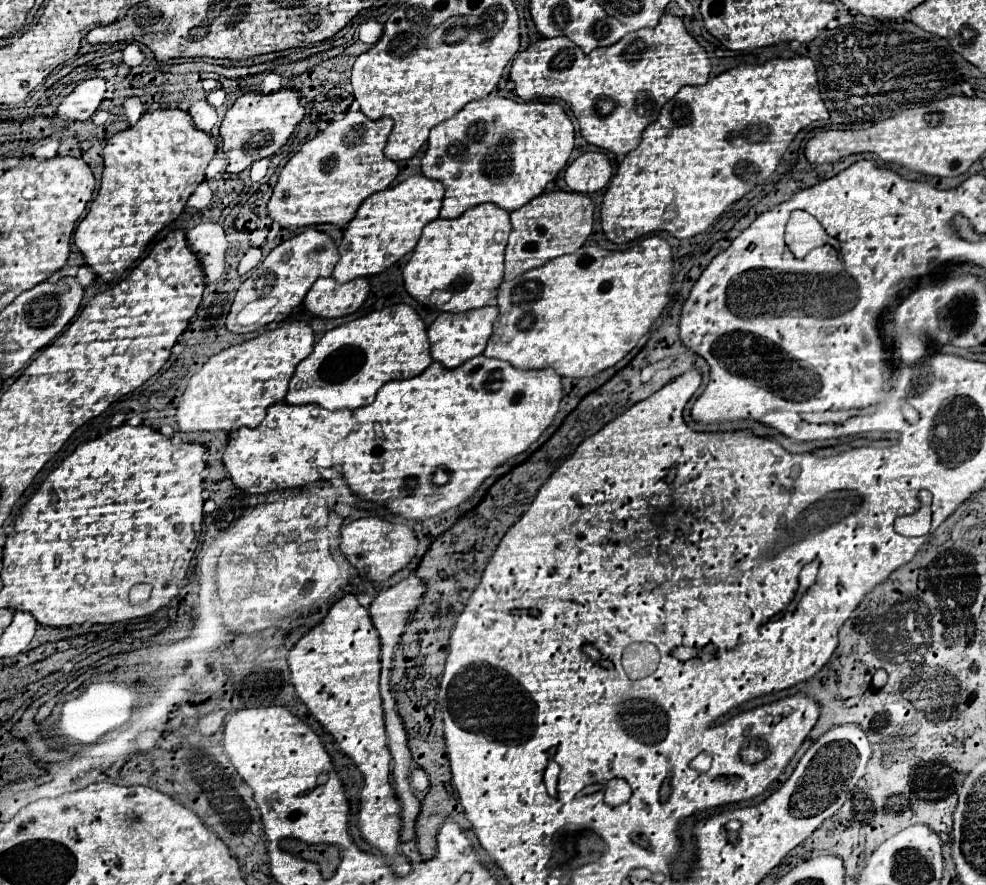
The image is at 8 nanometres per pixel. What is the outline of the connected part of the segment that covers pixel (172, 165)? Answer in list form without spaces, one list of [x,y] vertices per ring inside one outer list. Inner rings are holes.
[[[179,108],[147,112],[133,128],[115,134],[107,142],[101,188],[73,236],[85,264],[99,280],[117,280],[143,256],[153,238],[179,218],[189,196],[205,180],[205,168],[215,152],[213,138],[199,132],[191,116]]]

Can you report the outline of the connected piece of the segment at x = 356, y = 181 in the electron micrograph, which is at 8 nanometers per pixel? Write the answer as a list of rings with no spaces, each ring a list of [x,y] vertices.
[[[353,110],[345,112],[339,120],[329,122],[327,130],[305,142],[283,166],[267,204],[269,218],[287,230],[315,224],[347,228],[361,202],[375,192],[387,190],[397,178],[397,164],[383,154],[391,128],[391,118],[369,120]]]

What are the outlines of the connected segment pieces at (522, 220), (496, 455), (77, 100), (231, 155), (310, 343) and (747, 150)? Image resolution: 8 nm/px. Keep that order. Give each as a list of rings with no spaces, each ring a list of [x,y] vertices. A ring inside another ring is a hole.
[[[545,192],[511,212],[511,224],[513,230],[505,250],[505,280],[513,280],[557,256],[579,250],[593,228],[593,202],[587,194],[579,192]]]
[[[485,356],[471,358],[453,370],[433,362],[415,378],[385,384],[373,404],[353,412],[359,424],[351,436],[335,446],[335,462],[341,464],[345,484],[355,496],[381,502],[407,520],[427,520],[469,500],[497,466],[523,454],[551,426],[561,398],[561,376],[551,368],[517,370],[511,364]],[[437,470],[449,476],[447,484],[433,482]]]
[[[91,78],[79,84],[69,96],[57,106],[53,120],[89,120],[105,94],[105,80]]]
[[[279,90],[275,94],[257,94],[249,92],[235,100],[235,104],[227,110],[225,120],[221,122],[219,136],[223,140],[223,152],[229,160],[227,172],[239,174],[249,168],[253,162],[273,156],[285,146],[295,126],[301,122],[305,108],[299,104],[297,90]]]
[[[285,322],[281,328],[267,330],[265,334],[261,334],[253,340],[225,348],[219,354],[211,356],[207,360],[207,364],[189,380],[187,390],[183,392],[183,396],[177,402],[175,418],[177,418],[179,430],[181,432],[213,432],[213,430],[231,432],[231,430],[239,430],[243,426],[247,426],[247,428],[259,426],[261,420],[265,418],[265,410],[271,404],[283,402],[289,380],[291,380],[297,364],[311,354],[313,346],[315,346],[315,334],[309,324]]]
[[[803,56],[767,60],[763,66],[743,64],[711,78],[703,86],[681,88],[663,106],[659,118],[643,130],[641,144],[623,158],[607,186],[601,204],[601,226],[607,240],[627,244],[659,230],[685,240],[705,232],[729,204],[743,198],[775,172],[799,130],[827,118],[829,112],[817,92],[815,64]]]

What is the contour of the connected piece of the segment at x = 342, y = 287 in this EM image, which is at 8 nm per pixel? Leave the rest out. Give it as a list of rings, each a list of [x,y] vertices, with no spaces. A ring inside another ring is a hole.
[[[321,278],[305,296],[305,308],[319,318],[341,318],[357,312],[369,294],[367,278],[337,284],[331,278]]]

